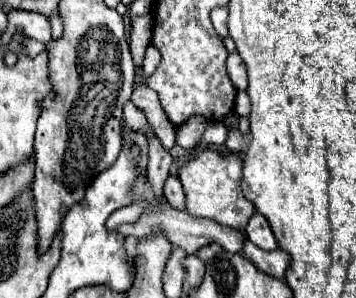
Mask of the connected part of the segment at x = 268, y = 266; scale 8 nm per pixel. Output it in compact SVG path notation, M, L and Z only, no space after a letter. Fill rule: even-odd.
M245 241L245 247L243 247L243 257L249 259L259 271L271 275L271 277L277 277L277 279L283 279L285 277L285 271L291 263L289 255L281 249L275 249L275 251L263 251L259 249L257 245L253 245L251 241Z

